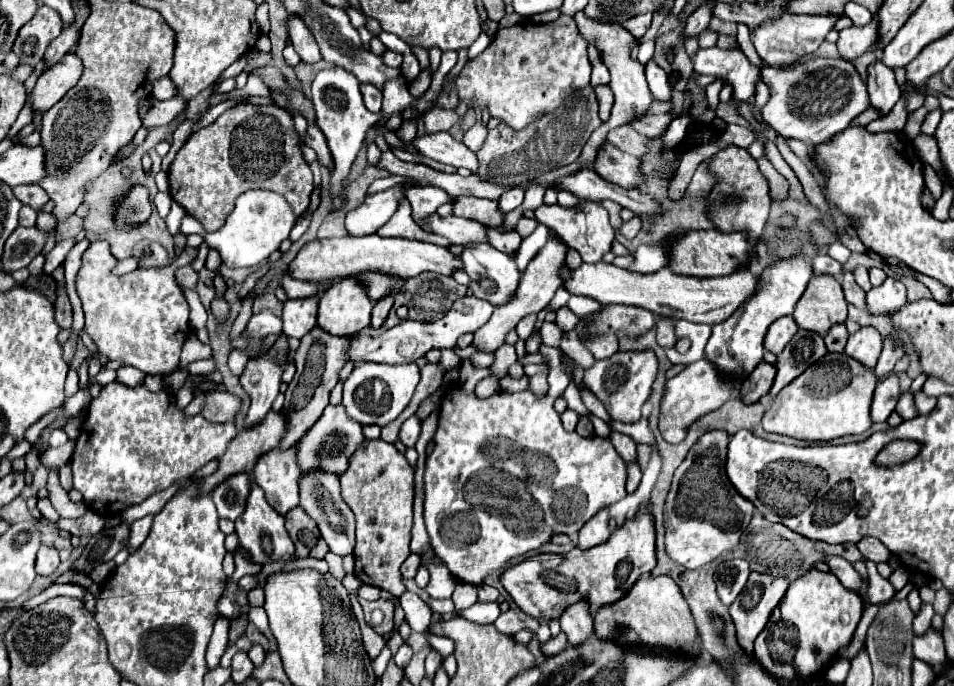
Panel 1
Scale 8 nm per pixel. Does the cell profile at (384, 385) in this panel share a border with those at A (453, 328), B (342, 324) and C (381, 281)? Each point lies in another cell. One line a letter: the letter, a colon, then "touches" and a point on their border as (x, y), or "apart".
A: touches (389, 363)
B: apart
C: apart

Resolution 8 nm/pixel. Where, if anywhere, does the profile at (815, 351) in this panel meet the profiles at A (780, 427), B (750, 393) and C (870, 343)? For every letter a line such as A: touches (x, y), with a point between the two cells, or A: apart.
A: touches (796, 377)
B: touches (773, 381)
C: apart

